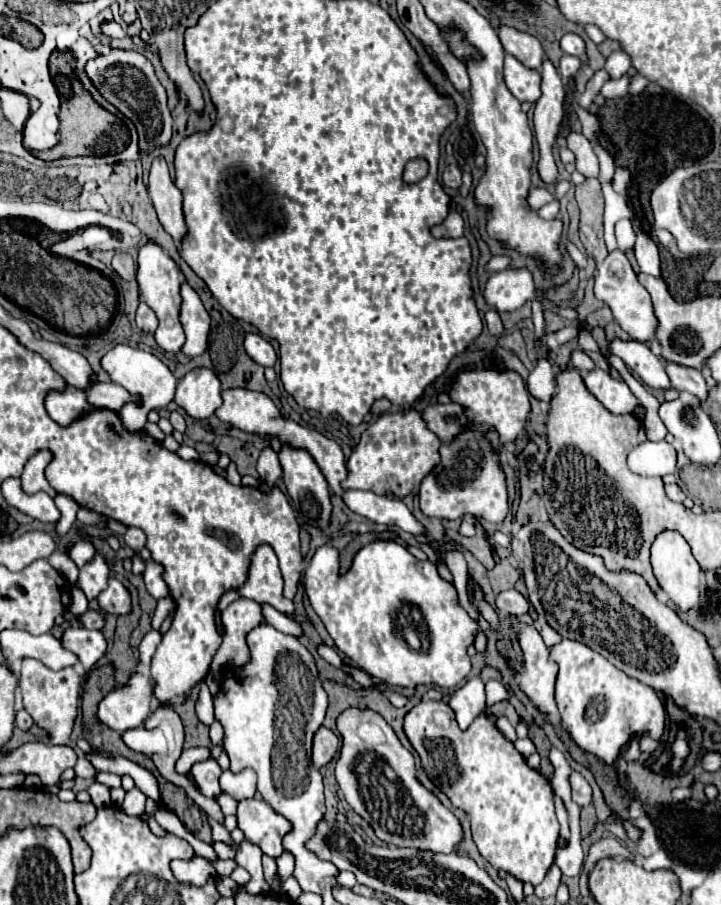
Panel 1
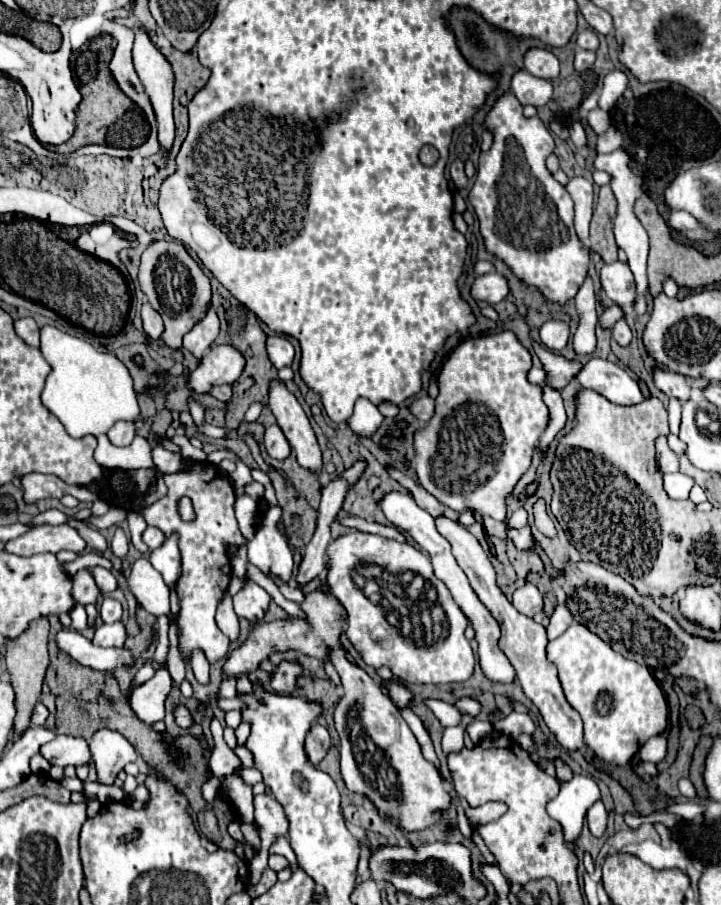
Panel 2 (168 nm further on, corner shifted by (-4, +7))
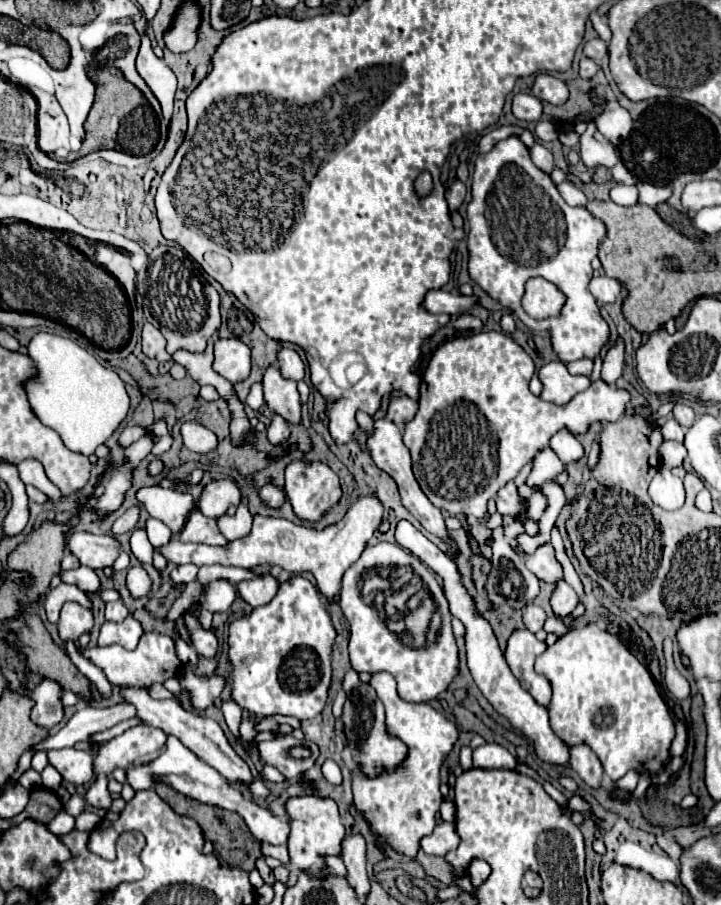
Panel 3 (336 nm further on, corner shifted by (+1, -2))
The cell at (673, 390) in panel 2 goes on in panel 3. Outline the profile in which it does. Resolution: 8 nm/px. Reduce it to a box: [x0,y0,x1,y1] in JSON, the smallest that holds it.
[673,404,697,428]

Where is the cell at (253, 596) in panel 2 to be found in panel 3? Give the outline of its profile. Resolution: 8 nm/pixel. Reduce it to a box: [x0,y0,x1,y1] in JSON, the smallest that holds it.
[237,574,279,608]

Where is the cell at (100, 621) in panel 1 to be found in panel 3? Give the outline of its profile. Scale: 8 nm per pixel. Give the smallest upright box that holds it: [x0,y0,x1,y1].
[105,600,129,622]

